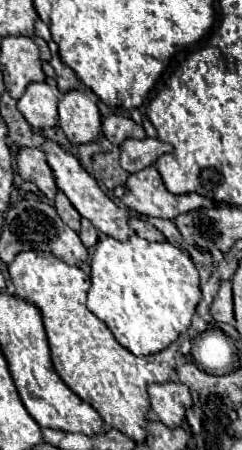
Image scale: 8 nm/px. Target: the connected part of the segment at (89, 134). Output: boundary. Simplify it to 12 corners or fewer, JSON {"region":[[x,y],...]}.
{"region":[[79,90],[59,100],[59,126],[73,146],[101,134],[99,108]]}

